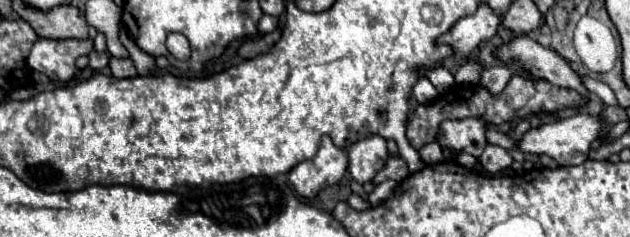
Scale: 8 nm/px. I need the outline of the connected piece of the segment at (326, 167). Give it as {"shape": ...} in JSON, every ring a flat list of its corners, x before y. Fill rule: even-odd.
{"shape":[[323,137,313,159,301,161,289,171,289,181,301,197,315,197,323,187,335,185,347,171,347,151,333,145,331,137]]}

